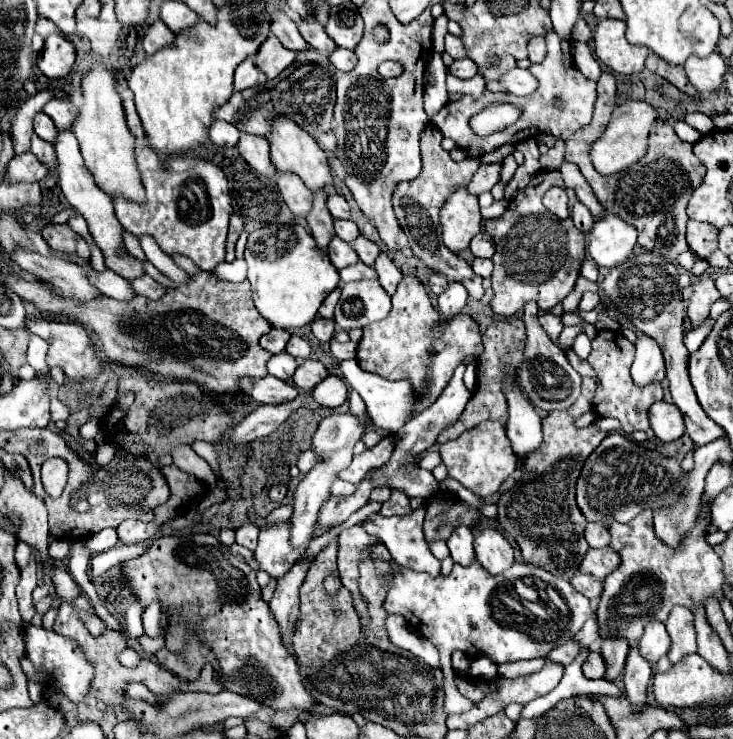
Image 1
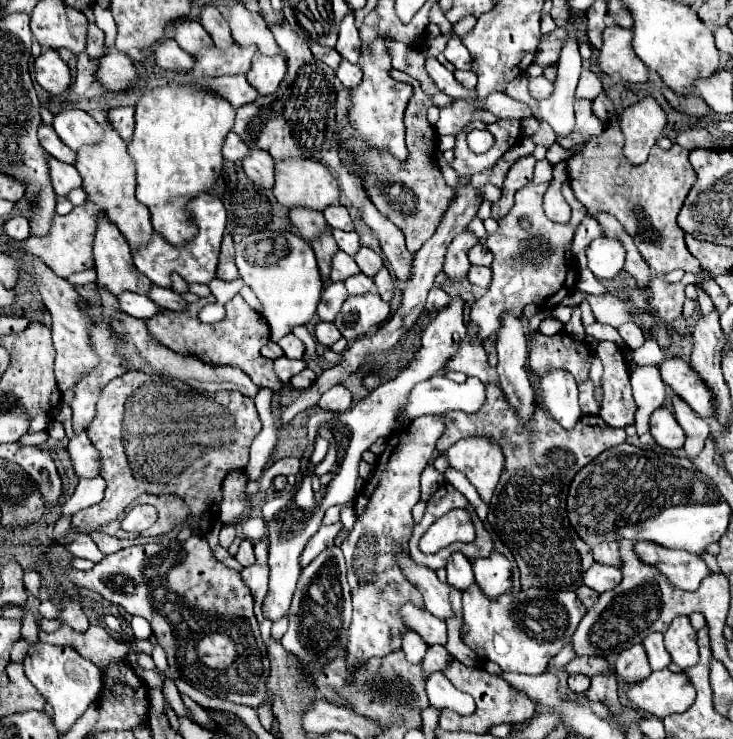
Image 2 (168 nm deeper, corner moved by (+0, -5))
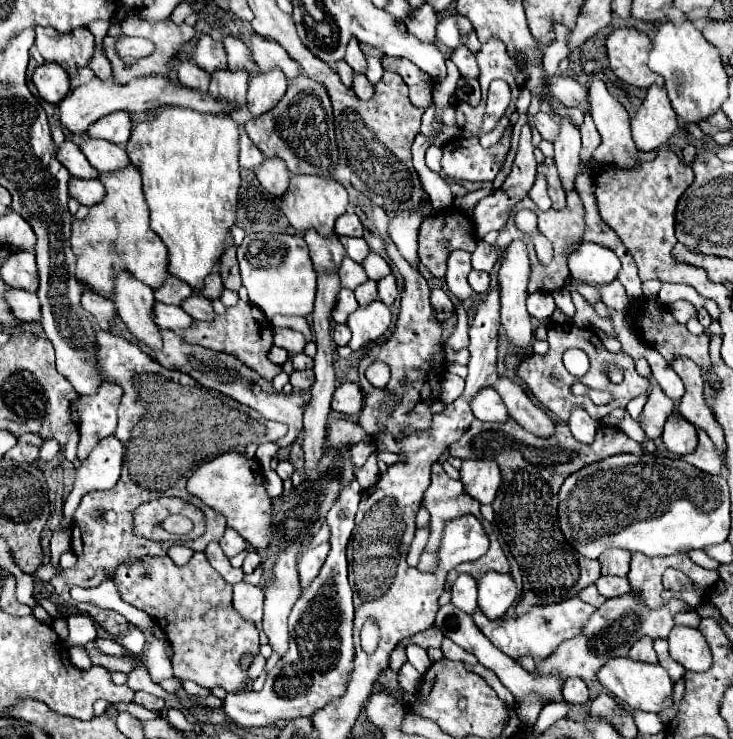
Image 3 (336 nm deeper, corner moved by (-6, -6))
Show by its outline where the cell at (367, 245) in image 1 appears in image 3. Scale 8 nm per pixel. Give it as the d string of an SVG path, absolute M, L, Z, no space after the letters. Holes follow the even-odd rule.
M377 253L367 255L367 259L363 261L363 269L369 275L369 279L373 279L373 281L379 281L379 279L383 279L383 277L387 277L391 273L389 263Z

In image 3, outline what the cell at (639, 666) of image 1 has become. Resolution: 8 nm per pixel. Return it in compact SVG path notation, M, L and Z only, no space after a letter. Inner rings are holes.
M641 637L629 651L629 657L635 661L645 661L645 663L657 663L657 653L653 649L653 639L651 637Z

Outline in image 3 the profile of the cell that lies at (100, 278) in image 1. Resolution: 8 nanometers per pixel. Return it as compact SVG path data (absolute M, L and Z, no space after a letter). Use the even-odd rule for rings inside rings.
M155 303L153 317L155 317L155 323L161 329L171 329L171 331L177 331L177 333L185 331L193 323L193 319L181 307L163 305L163 303Z

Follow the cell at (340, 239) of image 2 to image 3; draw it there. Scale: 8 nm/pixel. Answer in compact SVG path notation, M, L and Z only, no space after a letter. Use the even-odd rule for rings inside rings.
M339 237L339 241L343 243L347 255L355 261L355 263L363 263L363 259L369 255L369 245L365 243L365 239L355 239L355 237Z

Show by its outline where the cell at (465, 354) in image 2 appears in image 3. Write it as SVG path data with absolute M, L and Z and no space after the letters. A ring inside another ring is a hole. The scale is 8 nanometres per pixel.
M499 379L495 385L495 391L501 395L503 403L509 409L509 415L527 431L531 431L537 437L553 437L555 433L555 425L549 419L549 415L539 409L529 397L527 393L511 379Z

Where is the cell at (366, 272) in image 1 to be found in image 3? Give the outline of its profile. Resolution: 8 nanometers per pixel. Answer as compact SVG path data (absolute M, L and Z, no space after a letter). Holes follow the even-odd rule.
M367 281L367 283L359 285L353 293L355 293L359 305L369 305L369 301L379 299L379 297L377 297L377 283L375 283L375 281Z

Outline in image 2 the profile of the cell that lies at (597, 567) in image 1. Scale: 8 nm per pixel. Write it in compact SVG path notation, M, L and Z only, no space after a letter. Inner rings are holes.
M593 564L585 572L583 582L589 588L597 590L599 594L601 592L607 592L607 590L615 588L621 582L621 568L613 568L613 566L607 566L607 564Z

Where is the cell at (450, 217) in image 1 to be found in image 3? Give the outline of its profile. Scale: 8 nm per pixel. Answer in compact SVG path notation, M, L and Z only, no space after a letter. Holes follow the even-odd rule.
M453 251L447 261L445 283L449 293L453 293L459 301L465 301L473 295L473 289L467 283L469 271L471 271L471 255L467 251Z

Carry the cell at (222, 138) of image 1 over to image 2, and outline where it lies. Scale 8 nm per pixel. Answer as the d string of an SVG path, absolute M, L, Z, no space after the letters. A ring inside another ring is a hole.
M229 132L223 142L223 158L225 160L243 160L249 154L249 148L241 142L235 132Z

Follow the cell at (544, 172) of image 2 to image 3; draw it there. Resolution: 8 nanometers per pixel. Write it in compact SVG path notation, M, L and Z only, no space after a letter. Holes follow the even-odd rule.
M537 175L537 181L535 181L533 189L529 191L529 197L533 199L533 203L535 203L541 211L551 209L551 199L549 199L549 195L547 195L547 181L545 181L541 175Z

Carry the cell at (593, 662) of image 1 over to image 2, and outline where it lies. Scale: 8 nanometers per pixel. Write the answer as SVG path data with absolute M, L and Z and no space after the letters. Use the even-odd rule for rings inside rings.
M581 674L569 676L569 688L575 694L583 694L589 688L589 684L591 684L591 678L589 676L581 676Z

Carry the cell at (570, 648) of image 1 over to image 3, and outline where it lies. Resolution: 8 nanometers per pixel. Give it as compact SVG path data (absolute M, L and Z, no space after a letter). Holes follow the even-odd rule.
M613 657L613 661L607 661L599 669L599 683L609 693L613 693L617 699L621 699L623 703L627 703L631 709L659 713L661 709L665 709L665 707L671 705L673 683L671 683L667 671L659 663L651 665L651 663L631 661L629 657Z

